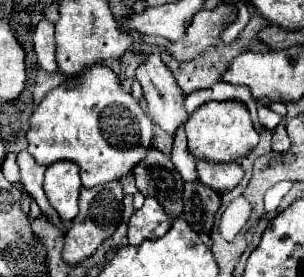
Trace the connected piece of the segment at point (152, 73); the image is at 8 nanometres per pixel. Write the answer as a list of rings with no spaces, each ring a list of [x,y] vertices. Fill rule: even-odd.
[[[156,47],[156,53],[152,53],[152,57],[148,57],[148,61],[136,71],[136,79],[144,89],[148,115],[166,133],[176,133],[176,129],[188,119],[188,111],[184,109],[184,93],[180,93],[172,73],[168,73],[160,59],[160,49]]]

